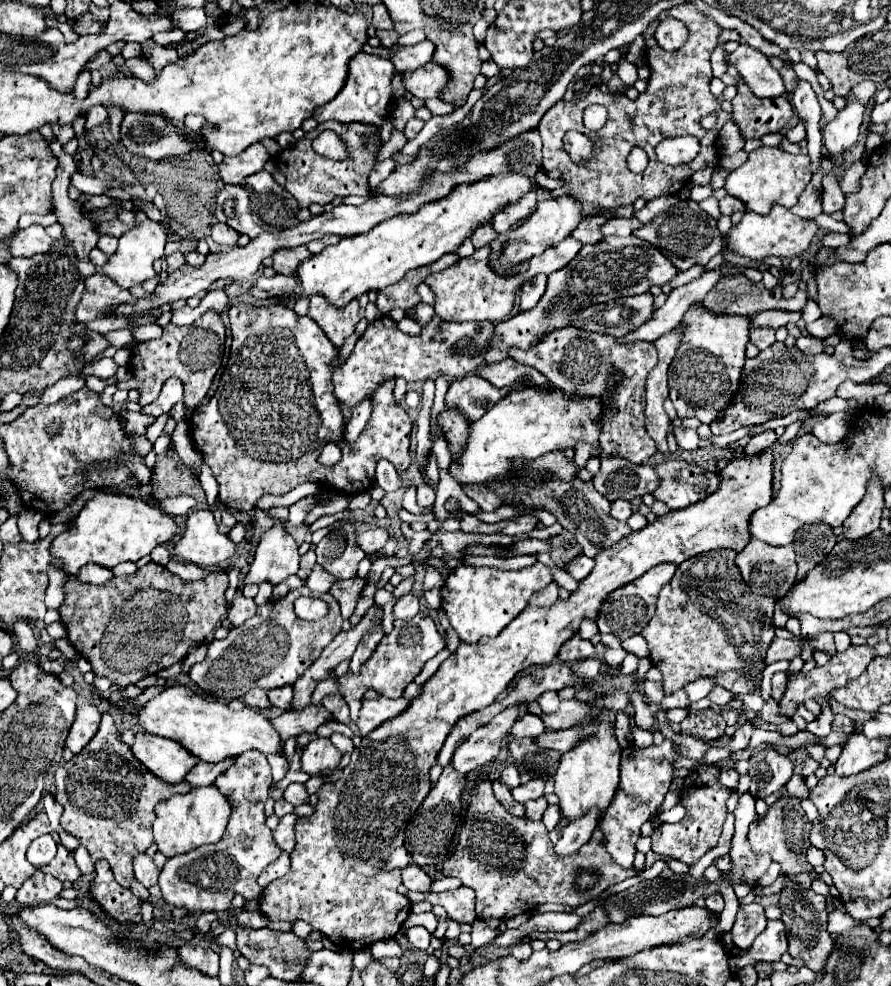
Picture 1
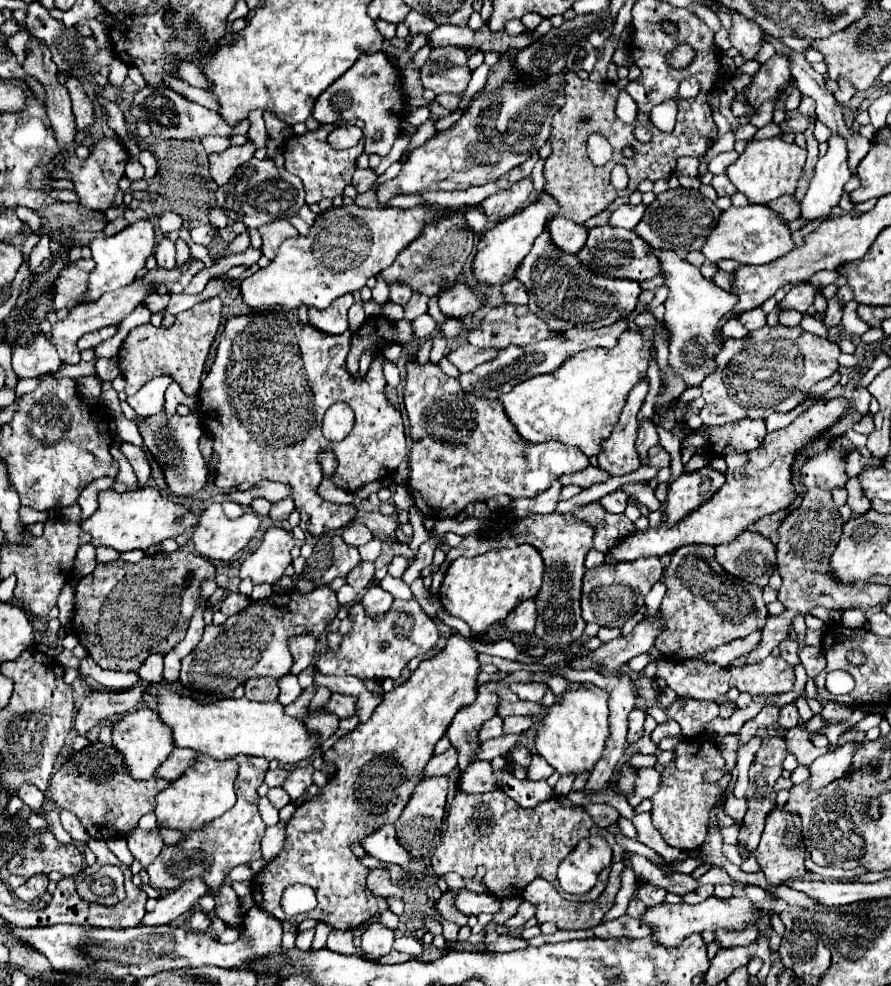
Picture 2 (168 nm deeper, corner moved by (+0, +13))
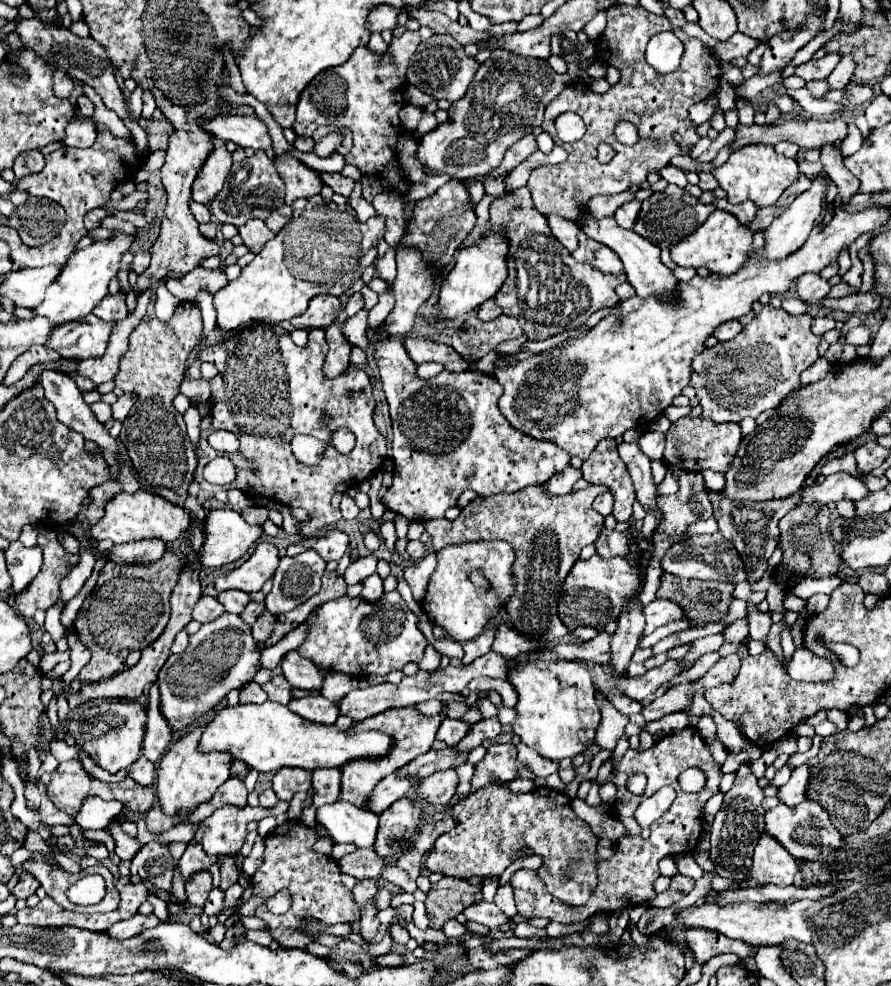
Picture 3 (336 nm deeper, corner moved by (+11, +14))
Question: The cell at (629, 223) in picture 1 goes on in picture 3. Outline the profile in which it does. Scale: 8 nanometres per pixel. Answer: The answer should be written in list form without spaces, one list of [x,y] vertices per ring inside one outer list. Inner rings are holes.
[[[631,200],[631,202],[623,204],[623,206],[619,206],[617,212],[613,214],[617,226],[631,228],[633,222],[635,222],[635,218],[637,218],[637,214],[639,214],[639,208],[641,208],[641,202],[639,200]]]

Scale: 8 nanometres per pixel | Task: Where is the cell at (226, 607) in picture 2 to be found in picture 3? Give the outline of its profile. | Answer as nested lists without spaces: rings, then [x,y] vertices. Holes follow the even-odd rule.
[[[201,596],[199,602],[195,604],[195,610],[193,610],[193,620],[205,624],[205,622],[211,622],[215,620],[217,616],[221,616],[225,610],[223,610],[223,604],[213,598],[213,596]]]

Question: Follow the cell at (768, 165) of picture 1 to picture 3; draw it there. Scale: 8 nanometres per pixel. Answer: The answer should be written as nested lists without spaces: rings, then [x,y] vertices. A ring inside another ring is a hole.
[[[749,144],[735,150],[725,164],[713,170],[713,176],[717,178],[719,186],[727,192],[727,200],[731,204],[739,204],[751,198],[759,208],[763,208],[763,206],[773,206],[779,200],[779,196],[785,192],[785,188],[799,178],[799,166],[795,158],[777,154],[773,146]]]

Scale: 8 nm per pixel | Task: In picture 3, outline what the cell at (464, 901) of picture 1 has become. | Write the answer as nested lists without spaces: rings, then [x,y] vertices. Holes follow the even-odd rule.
[[[475,902],[475,906],[467,906],[467,910],[463,910],[463,914],[469,920],[475,920],[487,928],[497,928],[505,922],[509,922],[509,918],[493,904],[493,902]]]

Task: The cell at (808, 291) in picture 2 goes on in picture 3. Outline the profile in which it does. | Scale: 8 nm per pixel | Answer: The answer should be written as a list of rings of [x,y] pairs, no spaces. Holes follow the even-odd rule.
[[[803,274],[795,282],[795,294],[809,306],[821,306],[821,300],[829,292],[829,282],[823,280],[819,274]]]

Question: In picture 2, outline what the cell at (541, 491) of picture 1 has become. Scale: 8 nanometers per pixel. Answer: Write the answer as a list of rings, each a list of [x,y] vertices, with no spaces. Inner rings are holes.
[[[598,501],[588,503],[584,507],[576,507],[572,511],[574,515],[578,515],[578,519],[586,519],[586,523],[596,527],[596,539],[594,539],[594,549],[602,551],[602,553],[610,553],[614,545],[618,545],[622,539],[626,539],[628,535],[636,533],[634,523],[622,513],[622,515],[614,515],[608,513]]]

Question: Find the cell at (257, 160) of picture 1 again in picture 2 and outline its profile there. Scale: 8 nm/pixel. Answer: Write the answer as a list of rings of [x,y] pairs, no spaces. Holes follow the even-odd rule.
[[[248,141],[242,147],[228,147],[222,153],[212,153],[210,159],[210,177],[214,179],[216,185],[224,185],[230,181],[238,165],[248,163],[254,155],[254,145]]]

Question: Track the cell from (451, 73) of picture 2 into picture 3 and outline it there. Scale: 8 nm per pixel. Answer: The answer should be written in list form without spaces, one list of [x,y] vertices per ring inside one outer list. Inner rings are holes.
[[[435,34],[429,40],[421,42],[417,46],[415,54],[411,56],[411,66],[407,68],[407,82],[413,84],[415,88],[419,88],[421,92],[433,96],[435,100],[447,98],[447,100],[455,102],[465,96],[467,86],[471,84],[477,68],[479,68],[479,64],[475,62],[475,58],[465,56],[463,46],[459,42],[455,42],[447,34]]]

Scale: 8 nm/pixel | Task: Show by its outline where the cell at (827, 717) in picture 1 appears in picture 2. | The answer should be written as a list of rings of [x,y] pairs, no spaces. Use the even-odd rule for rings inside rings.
[[[802,647],[802,649],[798,649],[798,657],[800,657],[802,667],[806,669],[806,673],[812,679],[826,667],[826,659],[822,655],[822,647]]]

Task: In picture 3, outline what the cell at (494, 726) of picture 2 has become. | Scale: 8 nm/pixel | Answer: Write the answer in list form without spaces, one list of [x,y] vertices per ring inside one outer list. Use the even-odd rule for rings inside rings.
[[[445,718],[441,722],[439,732],[437,732],[437,740],[443,740],[449,746],[455,746],[455,744],[459,744],[459,740],[463,740],[469,734],[469,730],[471,730],[471,724],[469,722]]]

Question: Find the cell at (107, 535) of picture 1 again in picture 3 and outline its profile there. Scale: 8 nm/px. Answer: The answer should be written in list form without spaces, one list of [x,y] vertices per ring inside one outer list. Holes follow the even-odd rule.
[[[137,490],[135,494],[121,492],[115,498],[111,498],[105,506],[105,516],[89,528],[89,534],[97,540],[109,538],[115,544],[125,544],[125,542],[143,540],[143,538],[161,538],[165,542],[173,542],[189,528],[189,524],[191,524],[189,514],[181,506],[175,506],[155,494]]]

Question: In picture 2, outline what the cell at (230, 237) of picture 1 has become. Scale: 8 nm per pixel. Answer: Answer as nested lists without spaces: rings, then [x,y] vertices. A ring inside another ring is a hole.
[[[212,207],[210,213],[208,213],[208,217],[210,217],[210,225],[214,225],[214,227],[218,227],[218,229],[224,229],[224,227],[228,225],[226,213],[224,213],[222,209],[218,209],[218,207]]]

